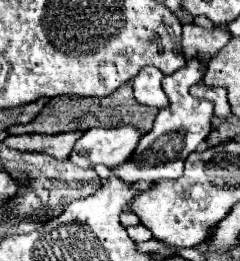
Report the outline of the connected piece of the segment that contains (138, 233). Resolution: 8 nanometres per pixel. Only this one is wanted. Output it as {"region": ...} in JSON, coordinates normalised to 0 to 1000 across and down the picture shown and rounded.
{"region":[[[583,854],[575,862],[533,870],[525,881],[542,912],[567,931],[604,927],[633,912],[629,885]]]}

